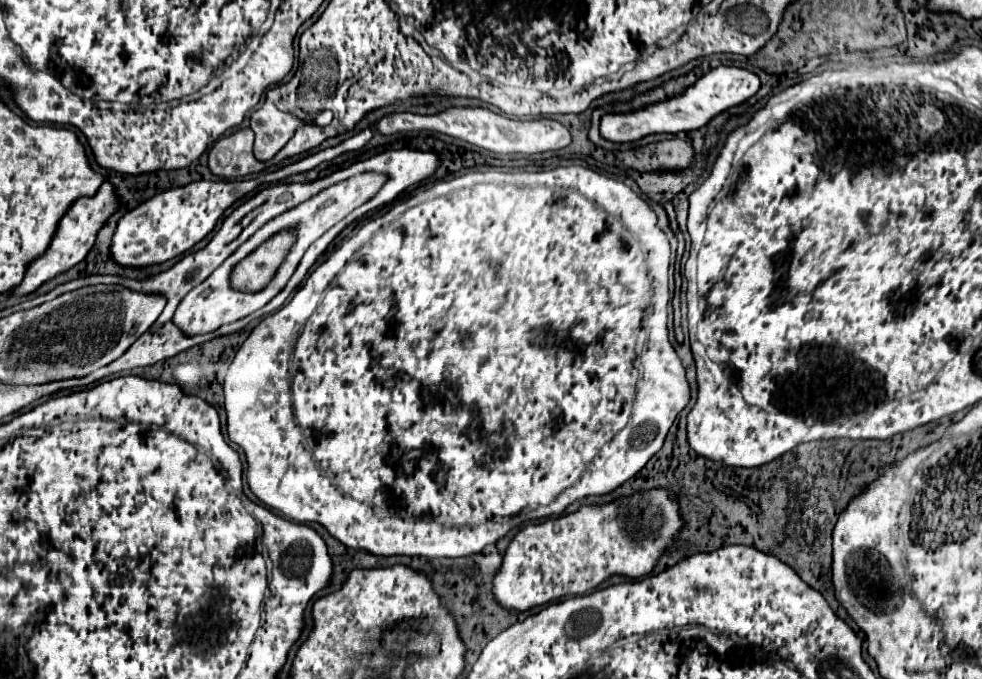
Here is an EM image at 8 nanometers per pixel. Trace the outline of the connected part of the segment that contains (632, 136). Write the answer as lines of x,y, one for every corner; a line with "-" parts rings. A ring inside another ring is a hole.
719,67
703,75
693,87
689,87
679,97
655,103
647,109
633,113
604,115
600,122
600,133
603,138
613,143
631,143
655,133
673,133
673,135
687,133
705,127
715,115
745,103
757,91
759,91
759,77
755,73
737,67

